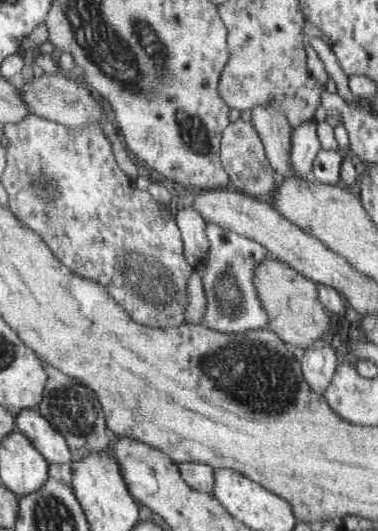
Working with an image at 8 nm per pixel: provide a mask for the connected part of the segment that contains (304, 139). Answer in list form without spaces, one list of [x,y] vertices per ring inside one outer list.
[[[307,121],[293,131],[292,164],[296,170],[297,179],[307,181],[313,178],[314,161],[322,150],[318,128],[317,121]]]

